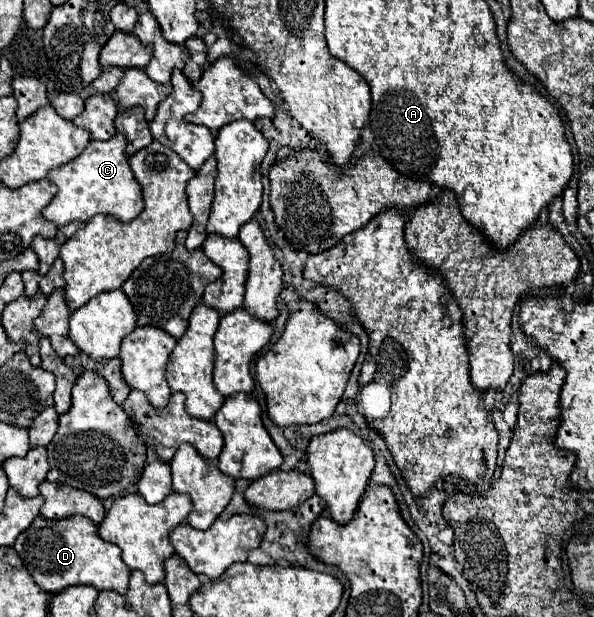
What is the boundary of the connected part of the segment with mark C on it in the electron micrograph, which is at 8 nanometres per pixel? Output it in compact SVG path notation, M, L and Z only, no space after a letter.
M114 134L108 142L90 140L78 158L74 158L70 164L64 164L62 168L54 168L48 180L58 188L58 192L54 194L52 202L42 210L42 216L56 226L66 226L74 220L88 222L98 214L112 216L118 222L134 220L142 212L144 202L124 150L126 138L118 134Z

